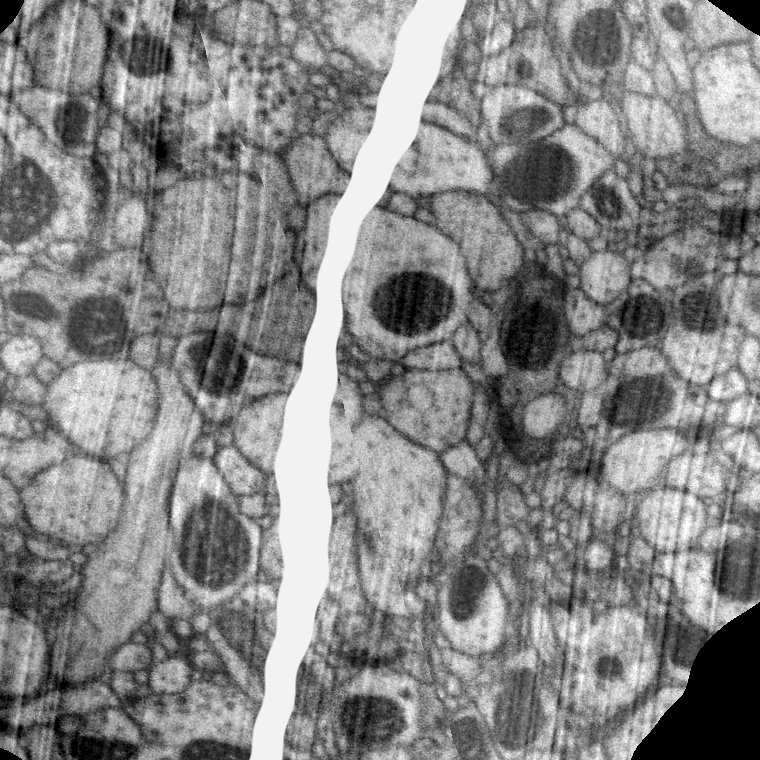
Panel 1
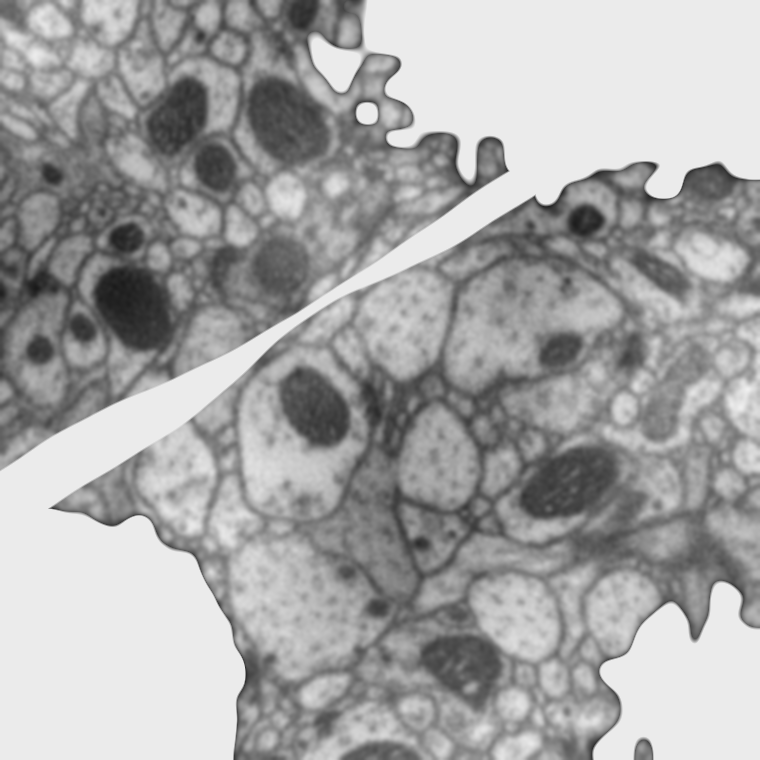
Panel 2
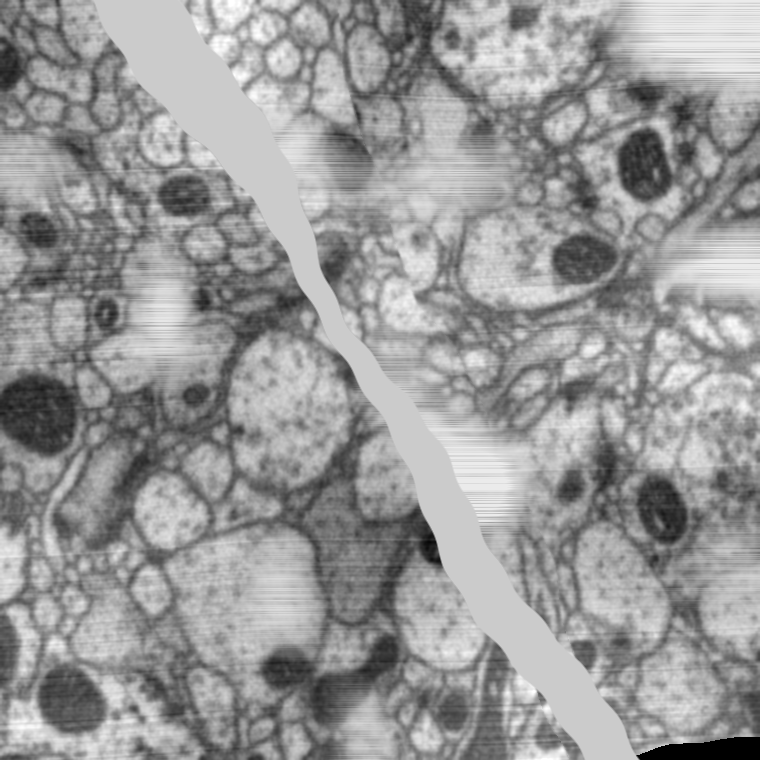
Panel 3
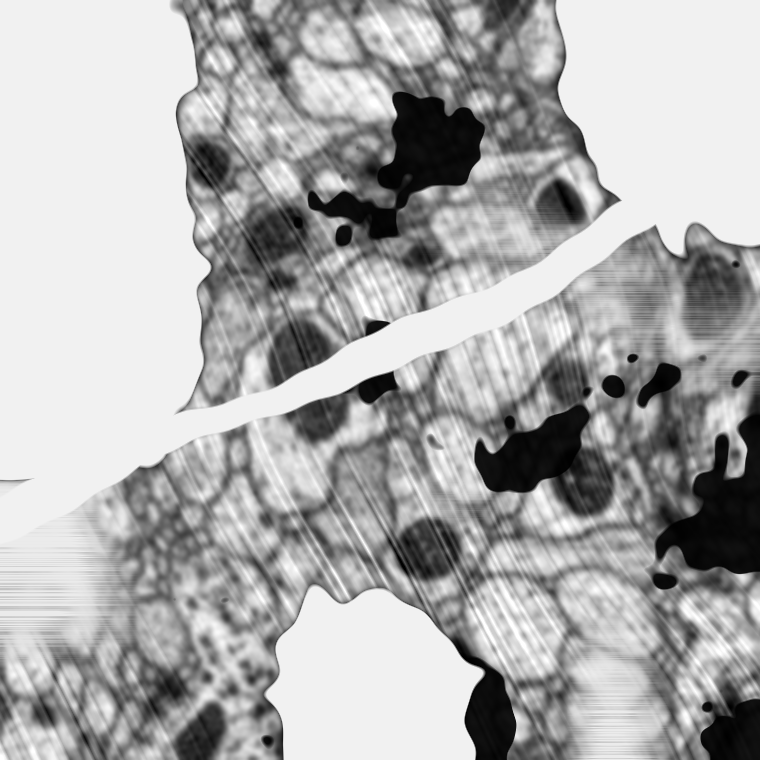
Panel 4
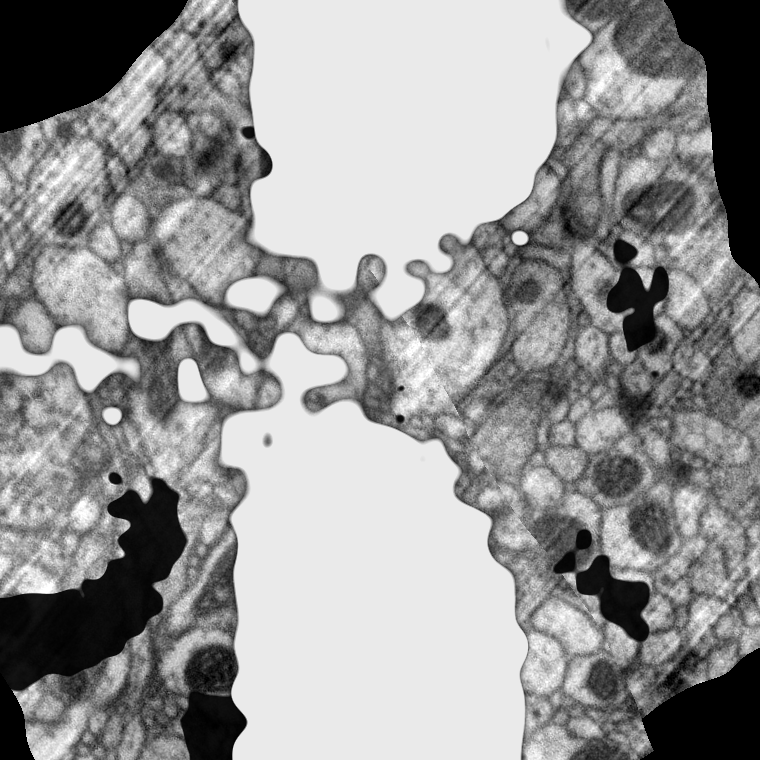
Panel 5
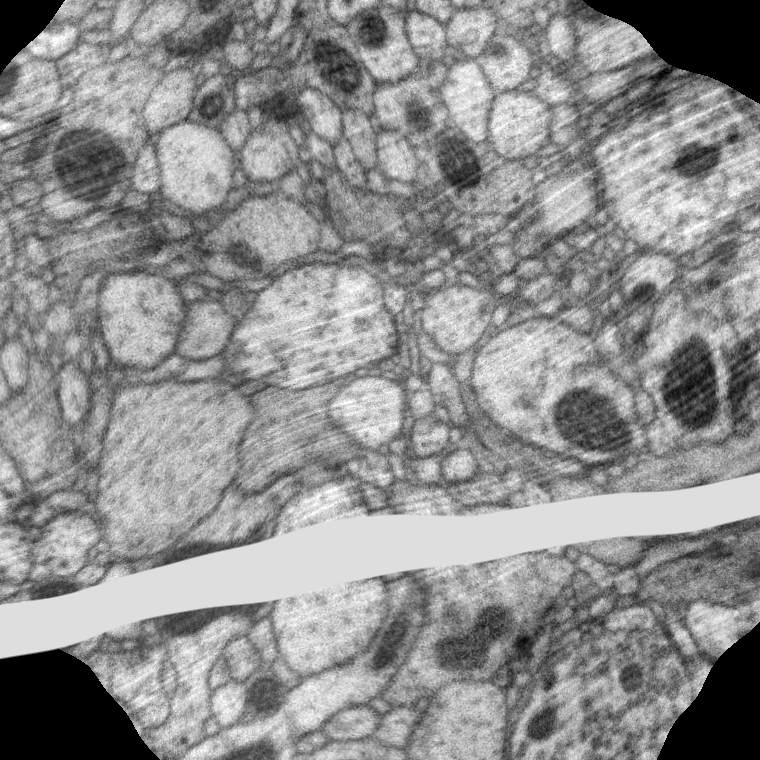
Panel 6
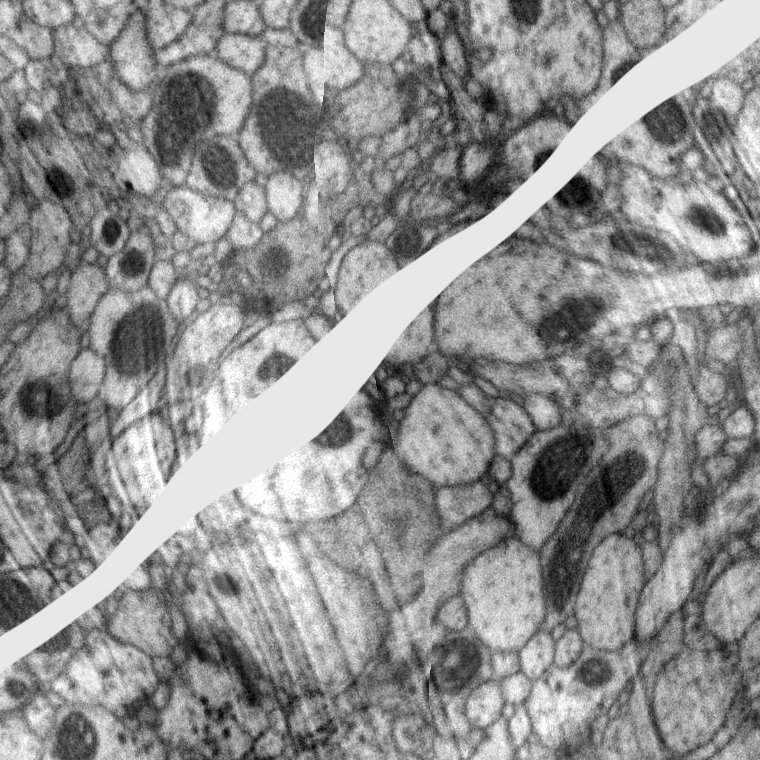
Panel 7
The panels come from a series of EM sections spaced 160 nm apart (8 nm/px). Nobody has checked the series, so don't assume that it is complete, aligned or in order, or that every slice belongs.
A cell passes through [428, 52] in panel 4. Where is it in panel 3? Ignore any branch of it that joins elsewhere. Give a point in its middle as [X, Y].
[367, 56]

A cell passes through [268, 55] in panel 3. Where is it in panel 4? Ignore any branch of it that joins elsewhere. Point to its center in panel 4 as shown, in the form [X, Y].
[216, 59]

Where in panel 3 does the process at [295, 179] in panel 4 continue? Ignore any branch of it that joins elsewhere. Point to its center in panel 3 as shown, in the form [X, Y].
[307, 197]

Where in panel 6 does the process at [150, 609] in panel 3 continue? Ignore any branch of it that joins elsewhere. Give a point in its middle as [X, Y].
[75, 393]

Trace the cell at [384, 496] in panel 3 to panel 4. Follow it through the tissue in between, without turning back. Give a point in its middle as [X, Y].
[463, 461]

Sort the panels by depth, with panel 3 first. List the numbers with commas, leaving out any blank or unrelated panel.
3, 6, 5, 7, 2, 1, 4

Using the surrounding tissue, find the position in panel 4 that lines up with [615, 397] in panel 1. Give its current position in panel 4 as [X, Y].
[279, 136]

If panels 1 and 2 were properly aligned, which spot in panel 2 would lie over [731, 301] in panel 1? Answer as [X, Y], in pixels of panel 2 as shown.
[158, 98]

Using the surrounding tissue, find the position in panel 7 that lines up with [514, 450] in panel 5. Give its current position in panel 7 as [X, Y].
[282, 239]

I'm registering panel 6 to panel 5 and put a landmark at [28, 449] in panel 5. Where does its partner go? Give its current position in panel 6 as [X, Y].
[615, 706]

